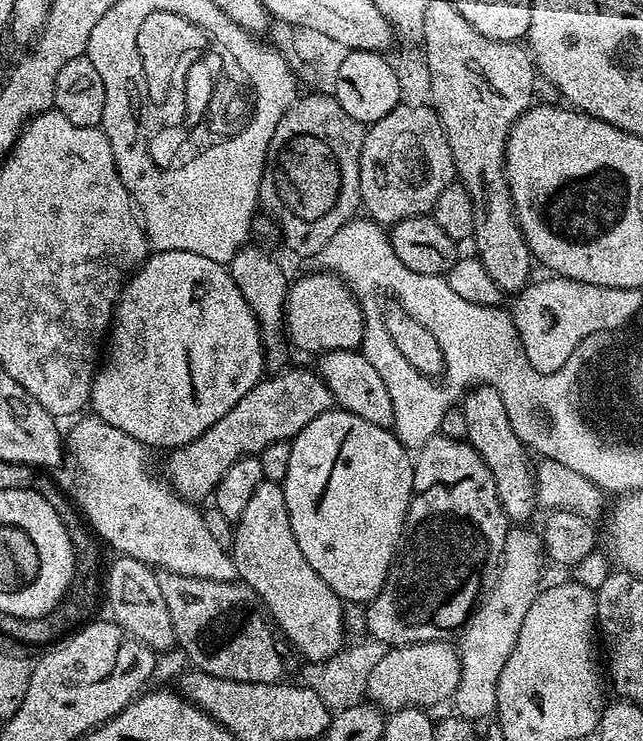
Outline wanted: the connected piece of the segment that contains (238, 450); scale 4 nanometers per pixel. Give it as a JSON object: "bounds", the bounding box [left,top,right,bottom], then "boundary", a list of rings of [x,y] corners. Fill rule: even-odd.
{"bounds":[166,367,333,502],"boundary":[[[285,367],[272,377],[261,378],[246,395],[238,398],[228,413],[214,422],[214,426],[194,438],[194,442],[167,453],[166,479],[174,492],[193,502],[201,502],[207,496],[209,499],[215,493],[218,482],[222,482],[222,474],[226,474],[234,462],[247,456],[259,456],[266,446],[274,446],[274,442],[295,440],[299,432],[314,422],[314,418],[333,411],[330,386],[326,386],[319,371],[292,367]]]}

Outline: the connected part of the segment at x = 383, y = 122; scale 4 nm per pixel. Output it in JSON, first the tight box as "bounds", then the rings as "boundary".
{"bounds":[360,102,456,226],"boundary":[[[401,102],[392,107],[386,118],[371,121],[364,133],[360,198],[363,207],[368,207],[367,215],[381,226],[431,213],[438,194],[442,194],[456,176],[450,142],[442,122],[436,109],[424,104]]]}

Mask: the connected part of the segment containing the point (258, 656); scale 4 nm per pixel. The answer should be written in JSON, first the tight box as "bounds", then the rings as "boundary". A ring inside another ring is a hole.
{"bounds":[156,570,285,684],"boundary":[[[163,570],[157,571],[156,577],[158,586],[162,589],[162,598],[166,598],[166,610],[170,610],[170,622],[174,622],[179,651],[188,655],[188,660],[192,663],[189,665],[195,671],[214,674],[214,678],[226,678],[234,682],[279,684],[285,679],[284,656],[276,645],[277,633],[253,588],[246,587],[242,582],[214,582]]]}

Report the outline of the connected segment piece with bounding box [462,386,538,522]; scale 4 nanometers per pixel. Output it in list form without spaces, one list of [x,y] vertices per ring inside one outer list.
[[[480,386],[469,391],[463,397],[462,407],[466,416],[467,443],[479,453],[486,462],[494,484],[498,490],[498,498],[502,510],[512,522],[528,522],[532,511],[537,511],[536,501],[536,473],[534,460],[531,460],[529,449],[519,440],[512,424],[512,417],[508,416],[505,402],[498,388]]]

